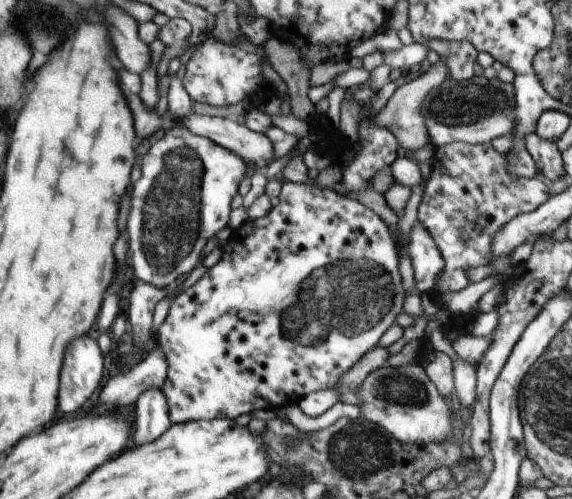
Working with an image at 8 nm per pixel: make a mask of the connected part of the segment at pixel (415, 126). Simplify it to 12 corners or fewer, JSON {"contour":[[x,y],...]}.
{"contour":[[445,59],[396,88],[372,123],[406,151],[429,143],[427,93],[448,77]]}

